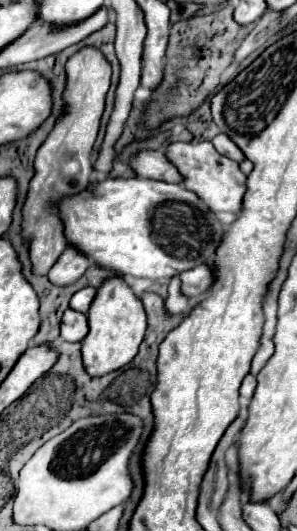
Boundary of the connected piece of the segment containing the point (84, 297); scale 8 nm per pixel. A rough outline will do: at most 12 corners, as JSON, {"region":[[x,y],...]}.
{"region":[[81,288],[71,298],[71,308],[87,312],[97,288]]}

